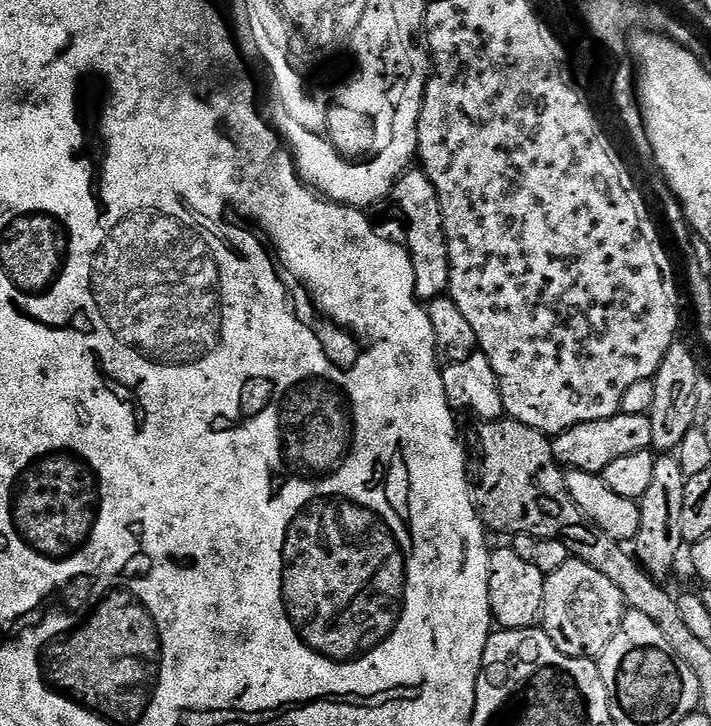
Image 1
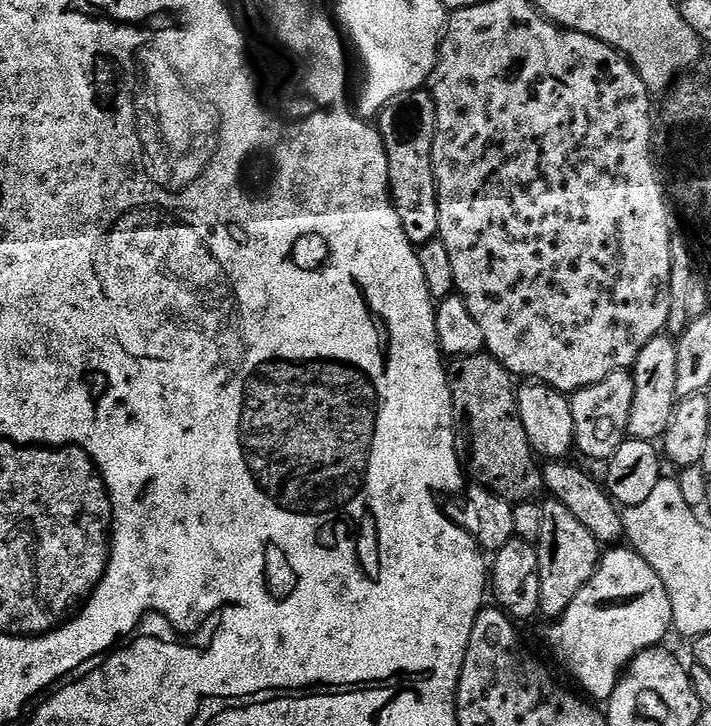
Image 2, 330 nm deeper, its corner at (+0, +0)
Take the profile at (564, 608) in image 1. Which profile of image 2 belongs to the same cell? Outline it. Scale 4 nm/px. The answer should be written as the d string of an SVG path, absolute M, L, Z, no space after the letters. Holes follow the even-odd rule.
M551 498L545 501L542 504L542 534L535 543L538 570L542 578L539 615L549 616L549 621L555 622L596 573L596 567L600 565L602 546L596 541L594 534L590 534L590 530L586 530L586 526L582 526L582 522L578 522L578 518L570 514L570 510L566 510L566 506Z

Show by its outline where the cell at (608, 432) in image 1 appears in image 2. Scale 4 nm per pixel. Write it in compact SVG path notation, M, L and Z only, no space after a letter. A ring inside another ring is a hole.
M661 334L646 342L642 354L638 354L631 369L634 378L634 406L630 408L628 436L634 440L659 441L670 426L672 415L678 403L678 350L676 340Z

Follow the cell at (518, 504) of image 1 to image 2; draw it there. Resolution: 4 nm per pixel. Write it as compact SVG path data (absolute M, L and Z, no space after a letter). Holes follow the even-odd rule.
M487 354L453 359L447 365L447 370L453 409L468 419L468 432L472 435L475 483L489 488L504 500L535 501L536 495L545 491L544 474L518 412L518 384L512 373Z

